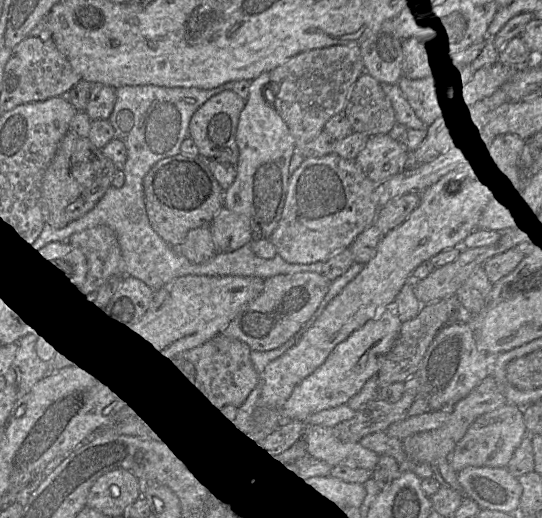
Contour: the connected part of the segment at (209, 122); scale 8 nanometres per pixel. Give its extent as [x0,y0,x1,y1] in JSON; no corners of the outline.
[189,90,245,166]

